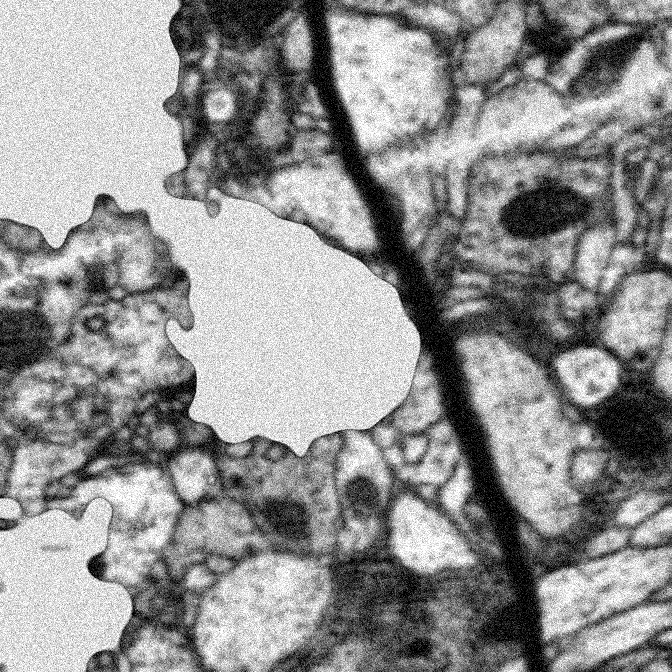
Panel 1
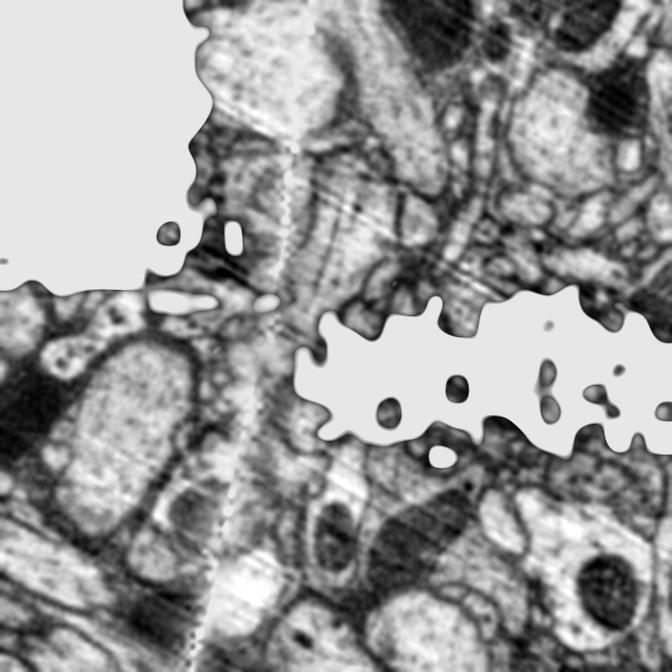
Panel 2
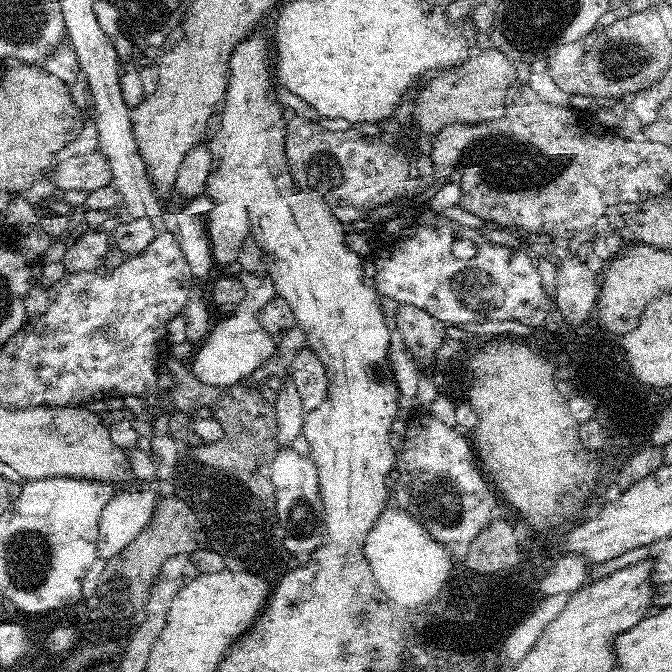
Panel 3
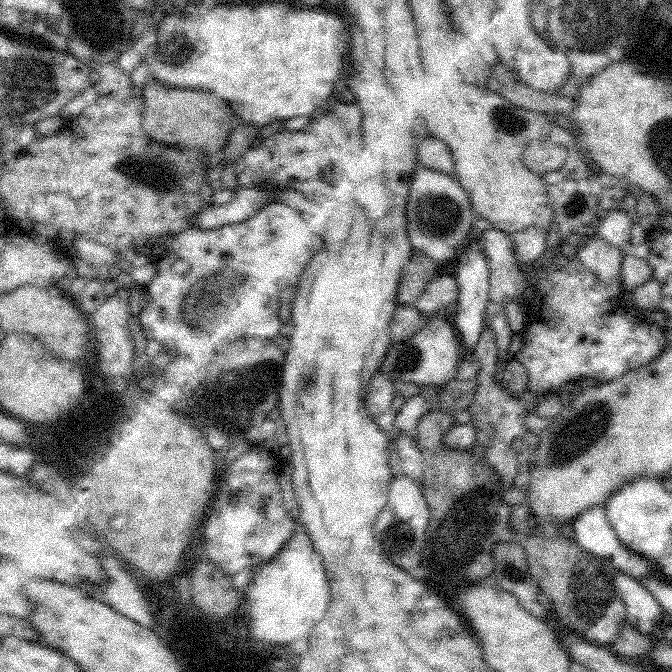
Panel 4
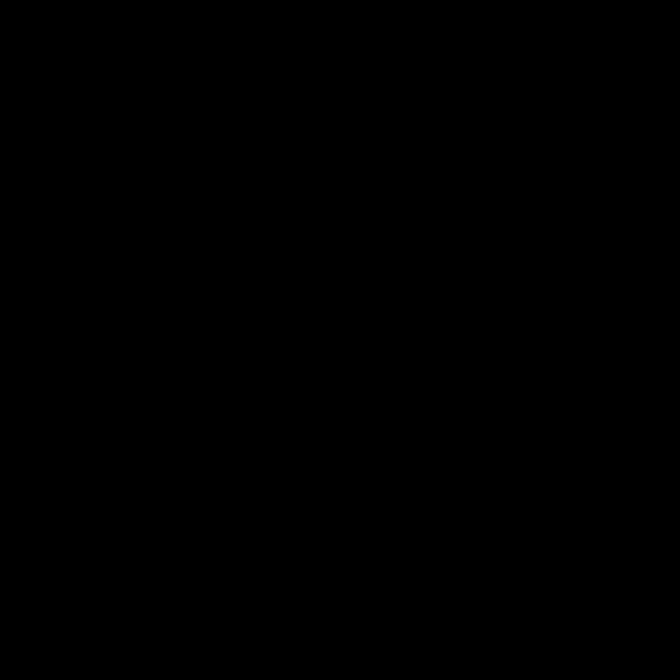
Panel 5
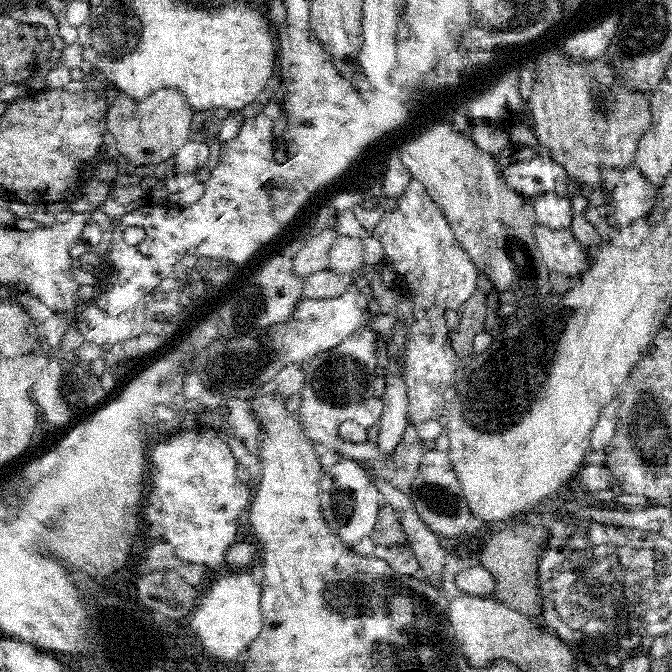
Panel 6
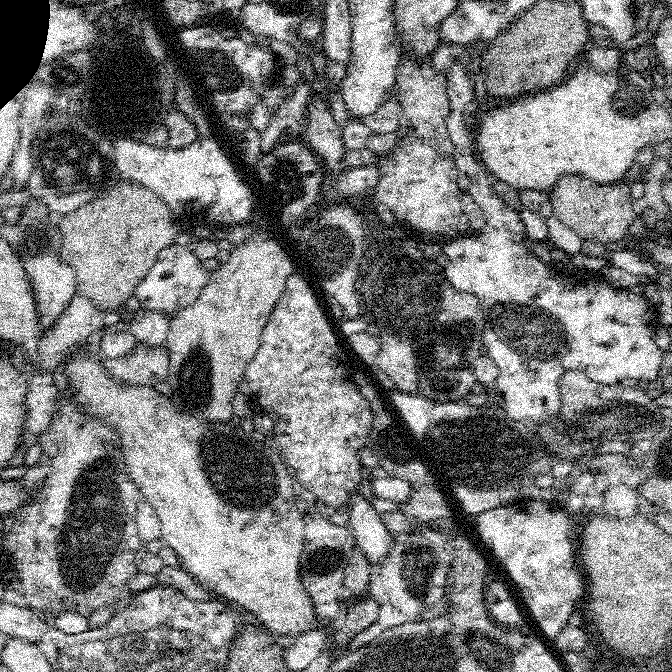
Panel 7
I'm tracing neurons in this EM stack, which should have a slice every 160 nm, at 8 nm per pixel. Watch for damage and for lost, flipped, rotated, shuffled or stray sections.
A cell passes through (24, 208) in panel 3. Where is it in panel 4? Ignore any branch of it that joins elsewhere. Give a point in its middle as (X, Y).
(614, 229)

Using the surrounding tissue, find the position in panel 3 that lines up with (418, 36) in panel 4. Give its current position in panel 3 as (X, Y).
(223, 52)

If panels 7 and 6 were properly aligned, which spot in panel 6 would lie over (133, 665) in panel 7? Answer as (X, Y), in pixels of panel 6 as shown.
(622, 577)

